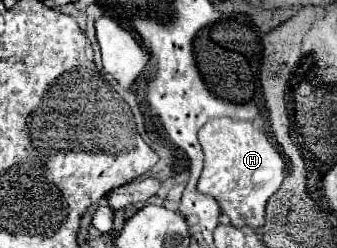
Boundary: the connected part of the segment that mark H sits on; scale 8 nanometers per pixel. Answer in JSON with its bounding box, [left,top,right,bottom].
[199,118,285,226]

